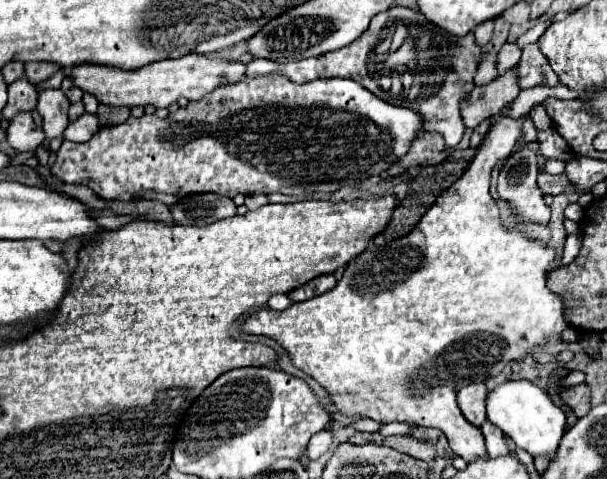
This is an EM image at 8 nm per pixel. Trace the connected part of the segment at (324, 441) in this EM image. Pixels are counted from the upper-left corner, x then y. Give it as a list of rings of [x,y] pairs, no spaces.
[[[321,431],[313,439],[309,439],[309,445],[305,449],[305,457],[309,461],[315,461],[329,449],[329,445],[331,445],[331,433],[329,431]]]

